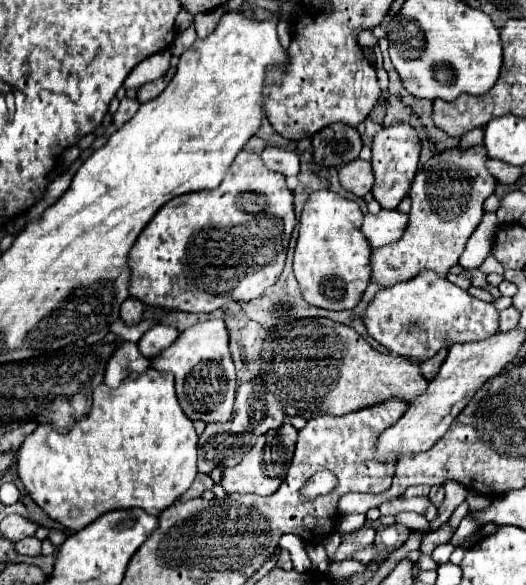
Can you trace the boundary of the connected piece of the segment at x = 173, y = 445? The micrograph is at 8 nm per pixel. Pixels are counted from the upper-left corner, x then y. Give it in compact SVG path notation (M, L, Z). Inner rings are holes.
M148 368L142 374L130 374L124 378L124 382L118 388L108 388L106 384L100 384L94 388L92 392L92 410L88 412L88 416L84 416L82 420L78 420L74 424L74 428L66 434L58 434L50 424L42 424L38 426L30 436L26 436L24 444L18 450L18 476L24 484L24 488L28 490L30 498L56 522L60 522L62 526L70 528L70 530L82 530L84 526L88 526L90 522L94 522L98 516L116 510L116 508L144 508L148 514L160 514L164 508L168 508L172 502L176 502L194 482L196 478L196 442L198 442L198 434L194 430L192 420L184 414L184 410L180 408L180 402L176 398L176 390L174 390L174 374L172 372L160 372L156 368Z

